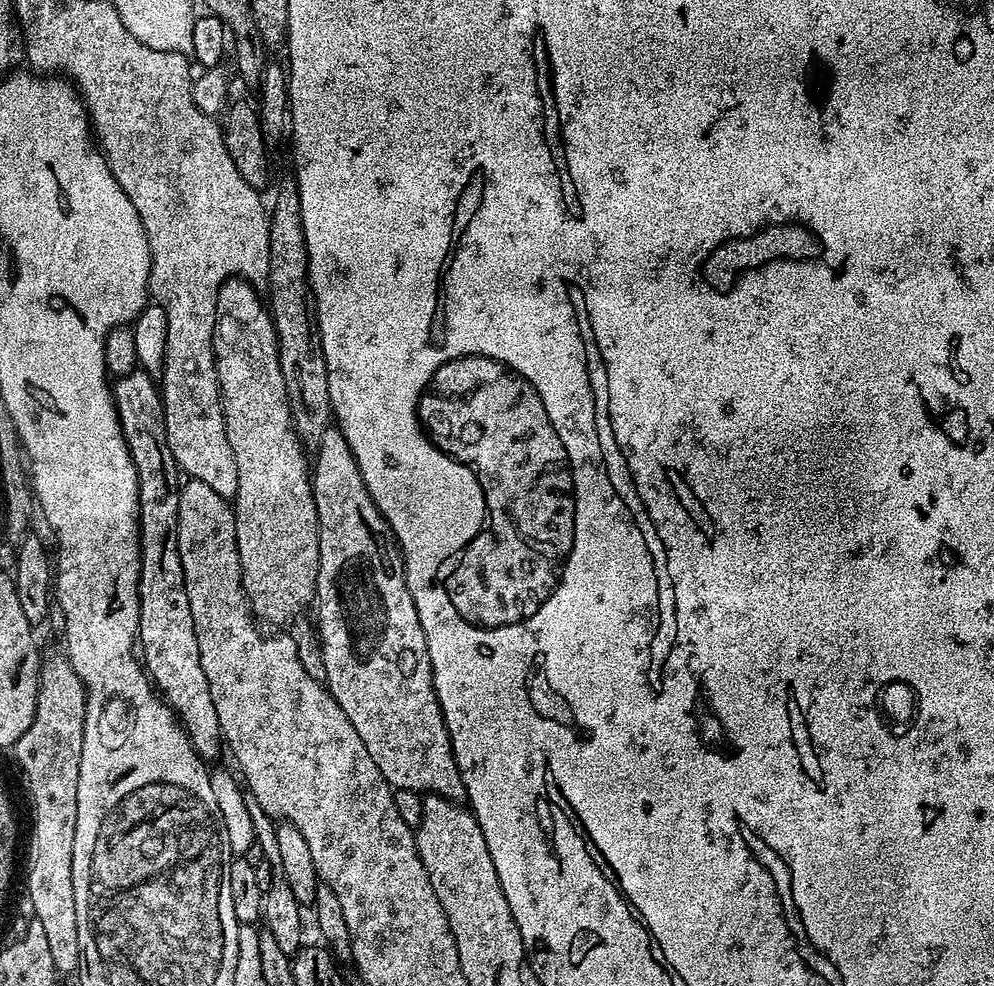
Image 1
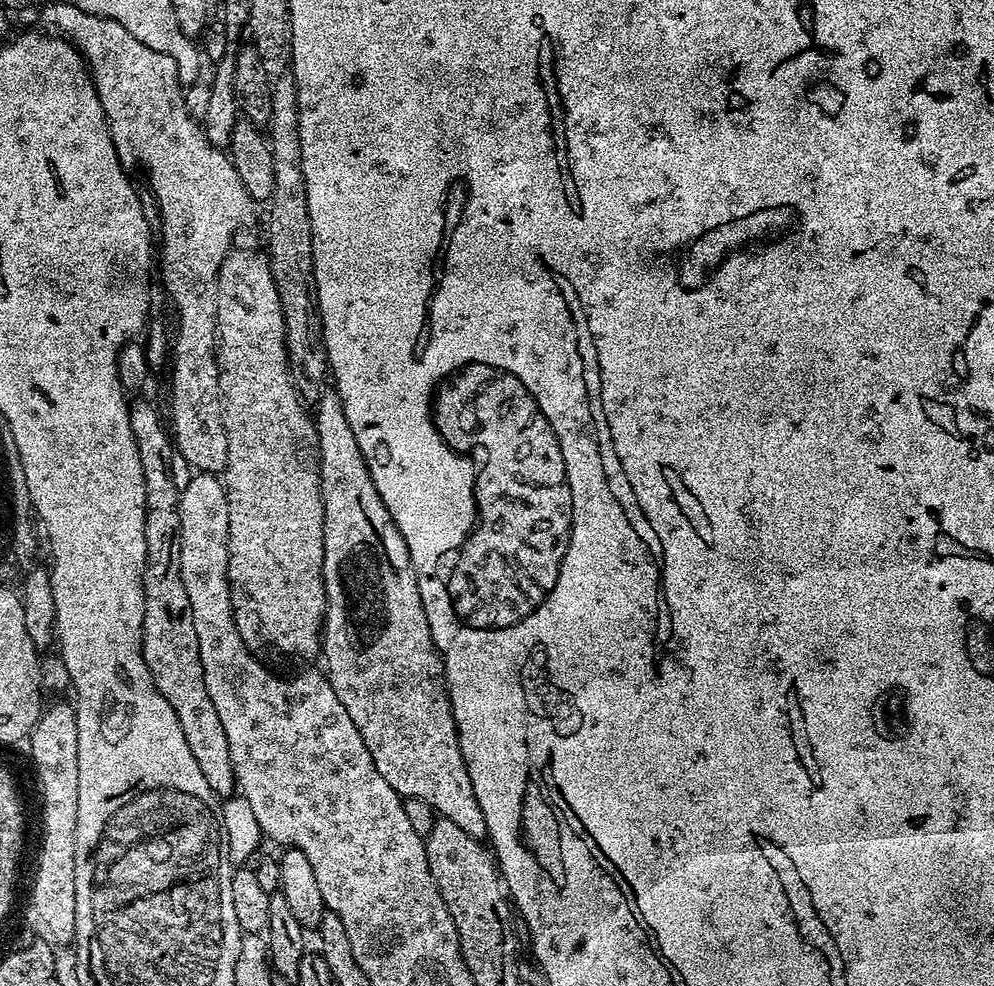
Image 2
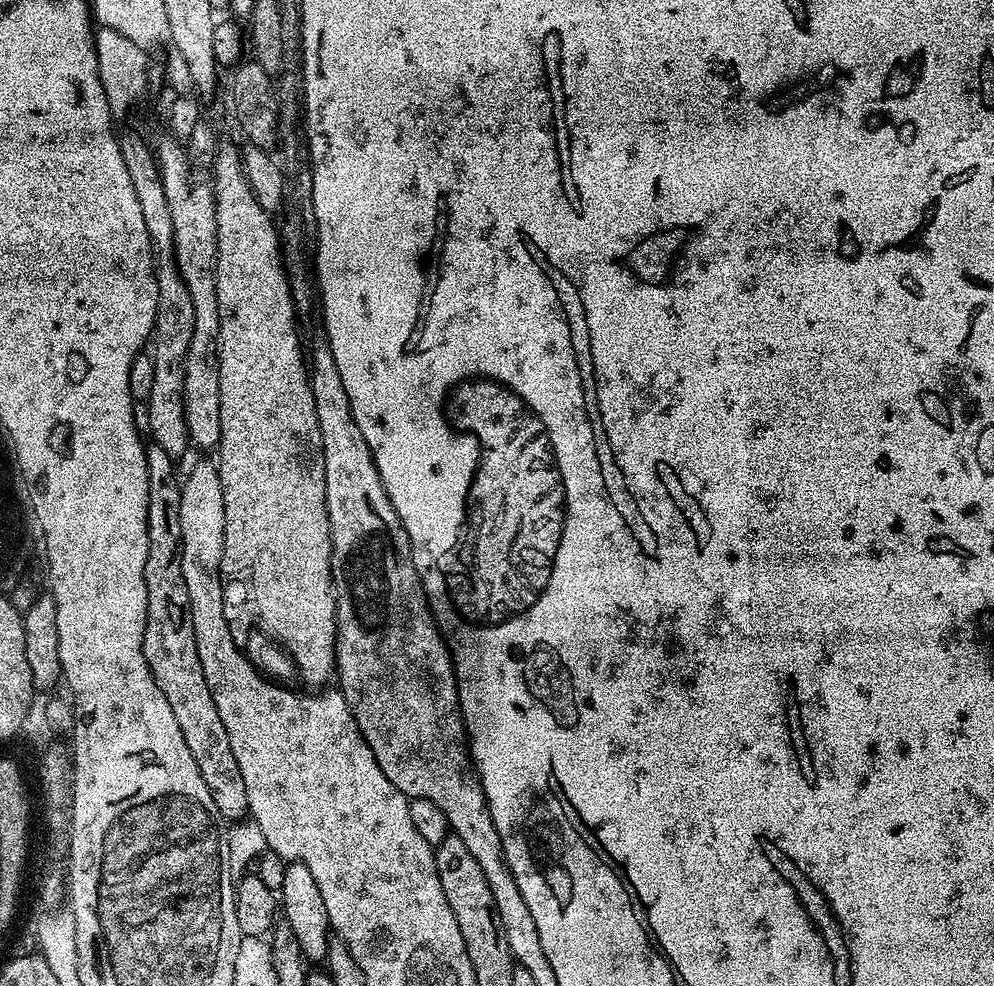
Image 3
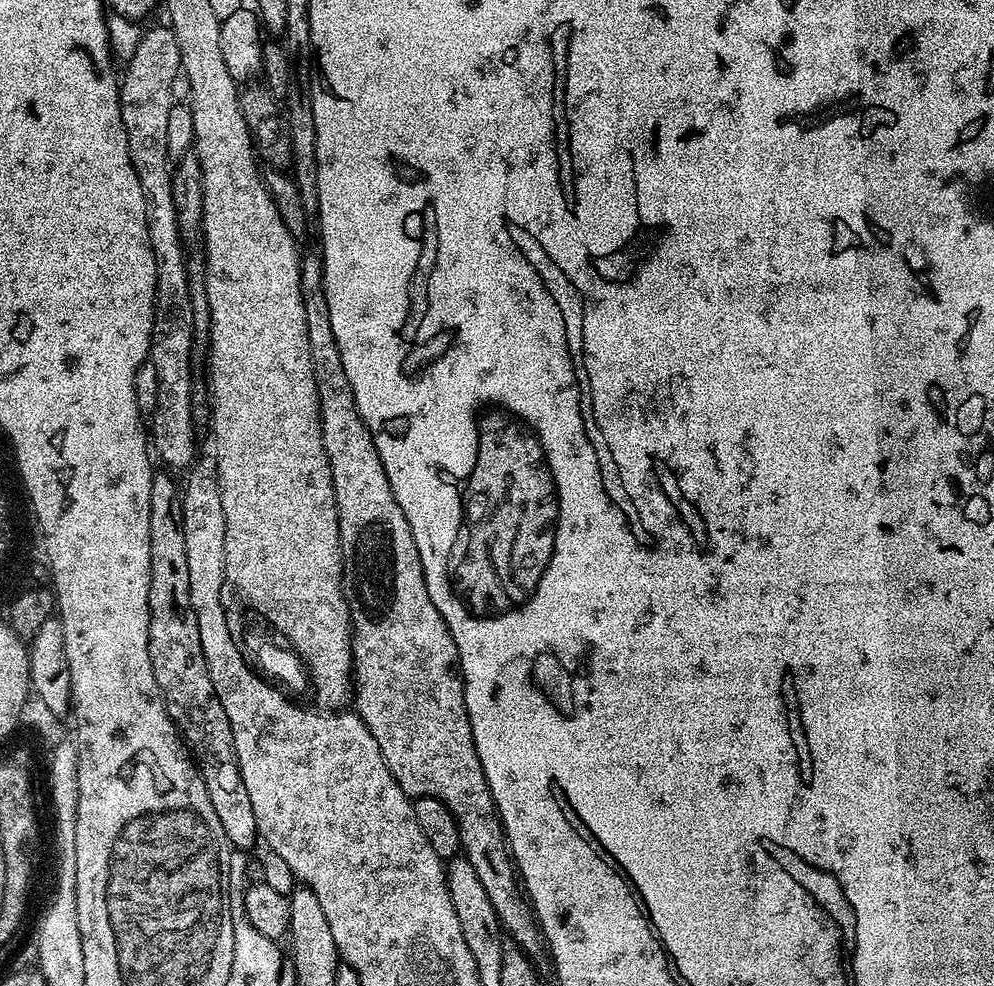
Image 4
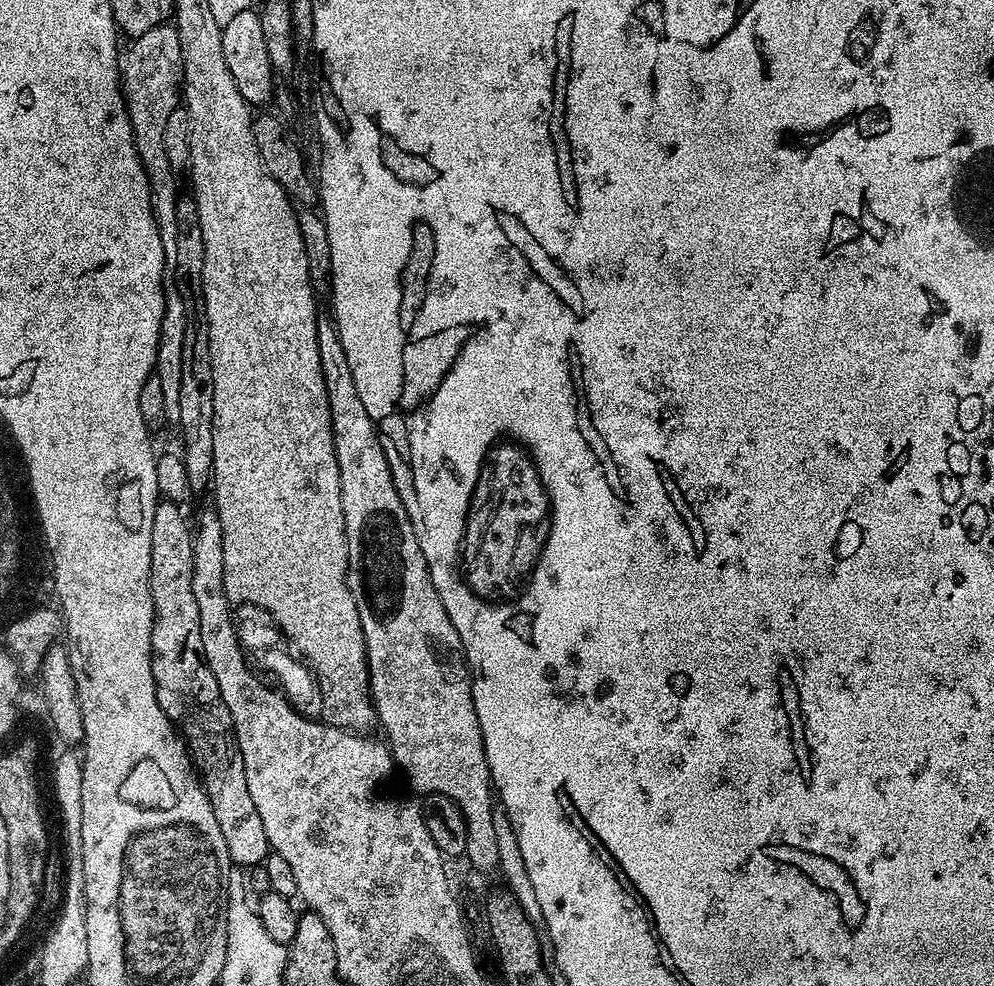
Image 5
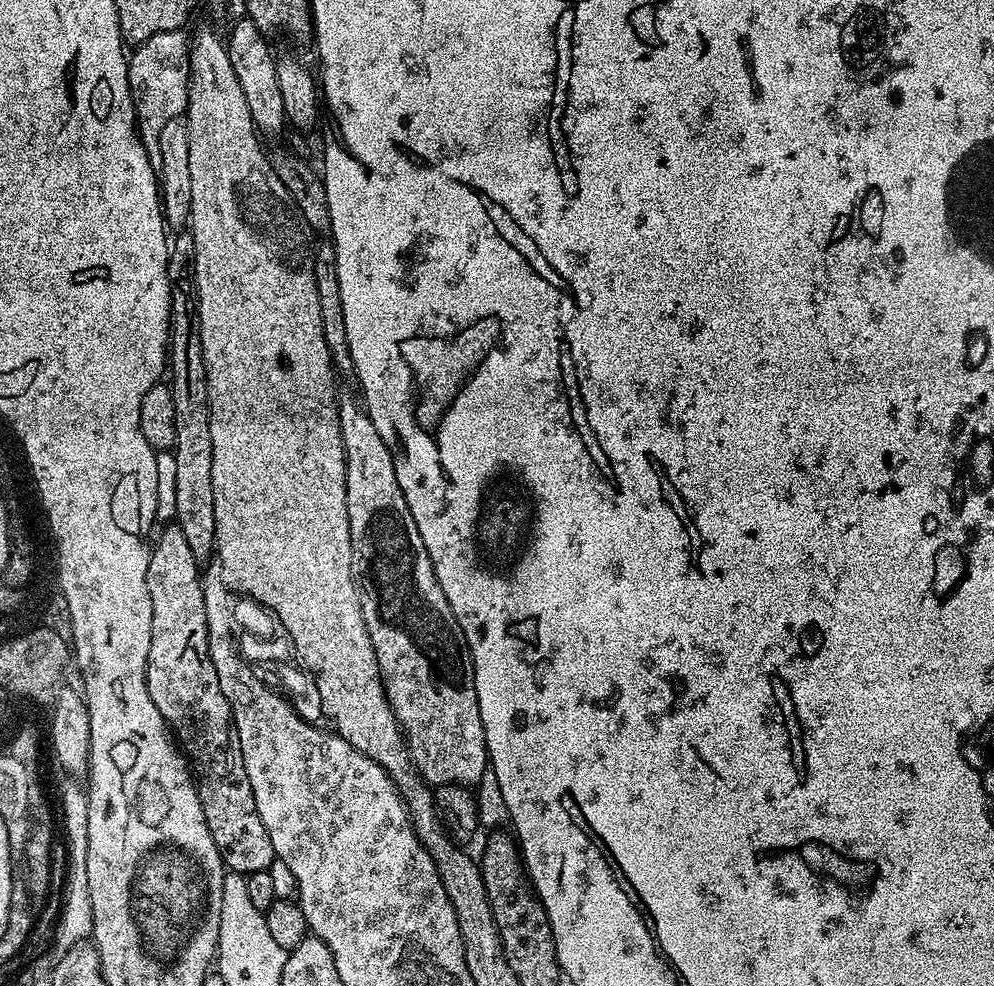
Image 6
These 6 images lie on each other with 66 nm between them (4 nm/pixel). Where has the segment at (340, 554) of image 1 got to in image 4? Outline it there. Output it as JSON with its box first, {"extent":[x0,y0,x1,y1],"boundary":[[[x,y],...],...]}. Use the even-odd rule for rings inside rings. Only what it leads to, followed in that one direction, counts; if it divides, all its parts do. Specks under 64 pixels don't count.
{"extent":[300,255,544,958],"boundary":[[[305,255],[301,259],[300,289],[306,310],[314,386],[318,386],[324,449],[330,462],[338,506],[340,553],[344,559],[342,583],[352,619],[354,711],[368,727],[370,734],[374,734],[374,742],[378,742],[378,750],[382,750],[382,758],[396,785],[410,798],[438,798],[454,814],[458,822],[463,857],[474,867],[478,880],[485,887],[486,896],[494,906],[501,929],[530,958],[536,958],[540,952],[543,953],[544,939],[512,863],[504,825],[497,814],[496,803],[493,802],[478,750],[474,746],[474,734],[466,714],[464,682],[458,667],[458,646],[442,614],[438,614],[438,606],[430,602],[430,590],[426,590],[426,578],[410,522],[406,522],[406,514],[402,514],[402,506],[398,506],[390,490],[382,458],[378,458],[370,430],[366,422],[362,422],[362,414],[358,414],[350,382],[346,379],[346,370],[342,370],[342,354],[338,354],[338,342],[334,342],[334,330],[330,330],[330,309],[326,307],[324,297],[324,265],[319,255]]]}

